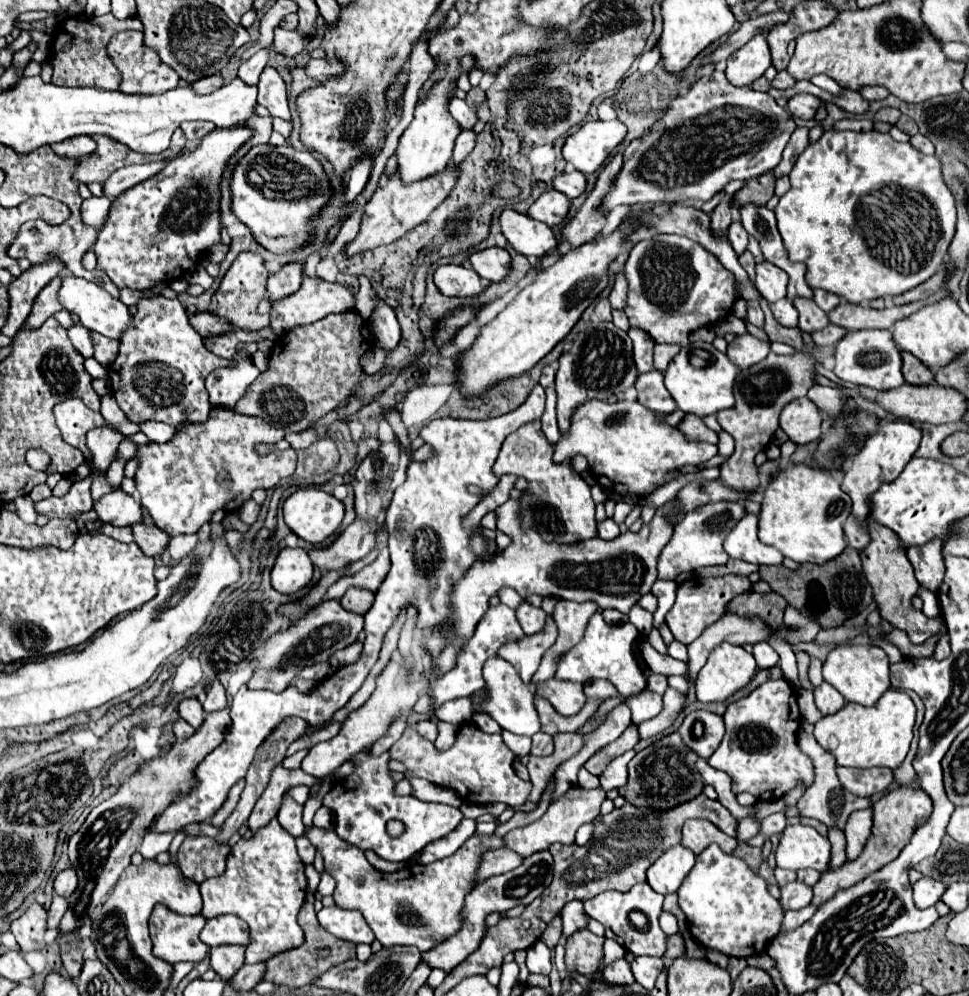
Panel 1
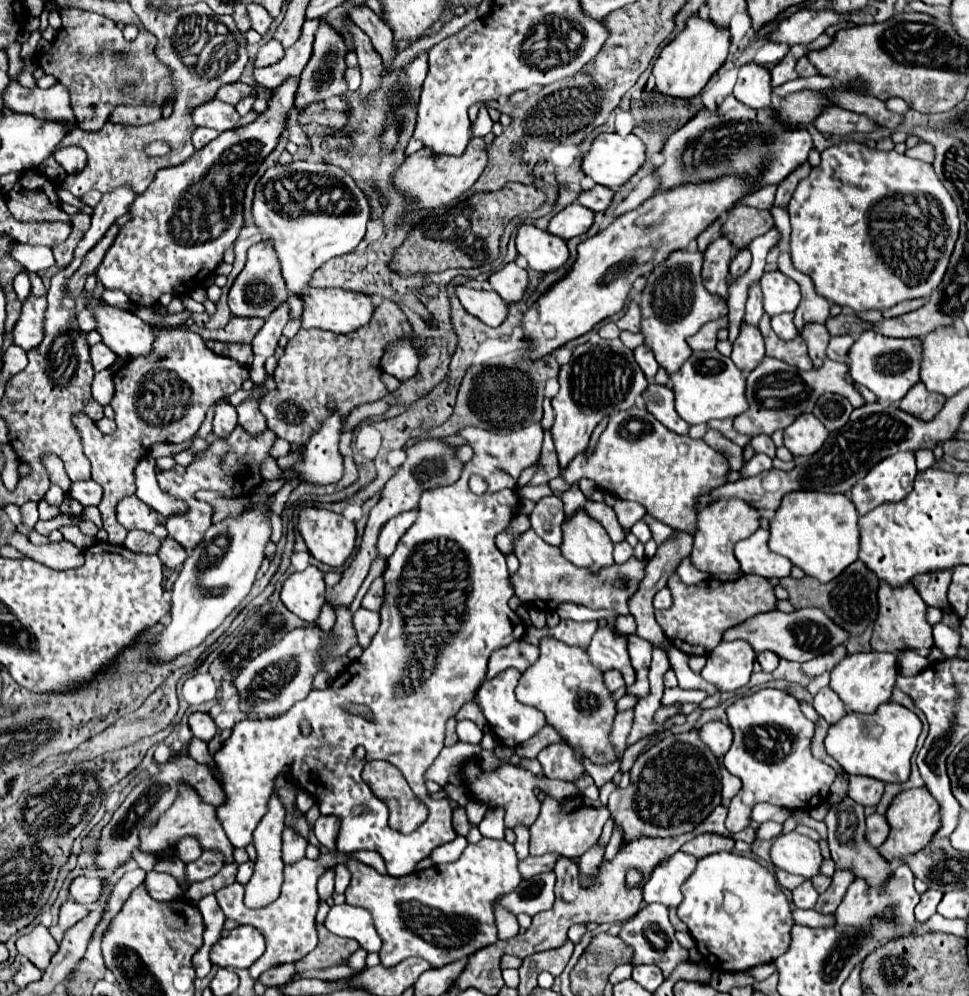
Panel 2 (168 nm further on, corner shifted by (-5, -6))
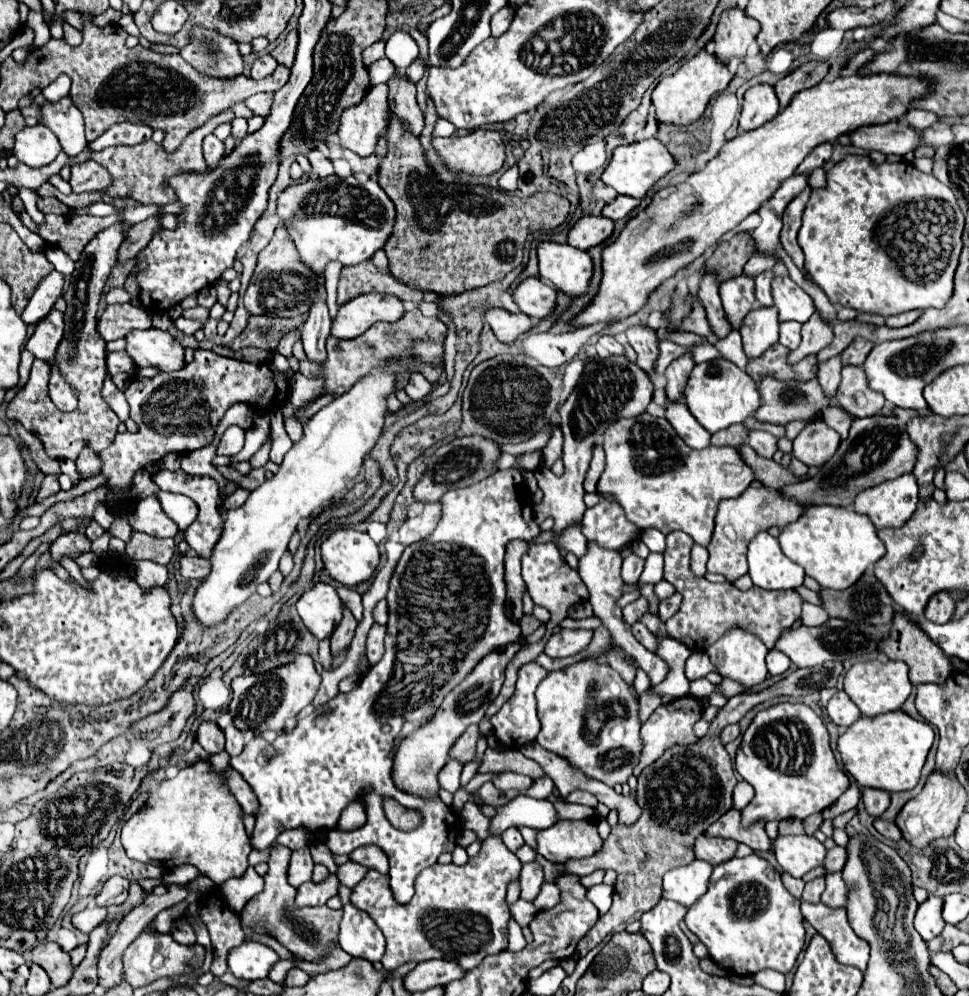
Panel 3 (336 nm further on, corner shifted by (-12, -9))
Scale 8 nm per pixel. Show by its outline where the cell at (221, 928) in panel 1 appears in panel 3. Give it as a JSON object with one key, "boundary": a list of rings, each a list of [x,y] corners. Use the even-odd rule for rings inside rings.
{"boundary":[[[243,942],[229,952],[229,970],[241,980],[259,980],[269,976],[269,968],[279,960],[279,956],[261,942]]]}

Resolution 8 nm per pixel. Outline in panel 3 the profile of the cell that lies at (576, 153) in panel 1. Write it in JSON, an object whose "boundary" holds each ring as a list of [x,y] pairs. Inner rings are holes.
{"boundary":[[[651,138],[651,140],[641,140],[641,142],[635,142],[635,144],[629,144],[629,146],[615,148],[613,160],[605,168],[601,180],[607,186],[615,188],[619,194],[641,200],[657,184],[657,180],[663,178],[665,174],[669,174],[673,168],[675,168],[675,160],[673,160],[671,152],[665,148],[665,144],[661,144],[661,140]]]}

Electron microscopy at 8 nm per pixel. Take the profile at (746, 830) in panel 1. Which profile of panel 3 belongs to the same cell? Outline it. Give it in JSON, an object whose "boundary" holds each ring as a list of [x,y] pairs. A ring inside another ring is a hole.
{"boundary":[[[791,818],[791,820],[781,820],[779,822],[779,834],[805,834],[803,822]]]}

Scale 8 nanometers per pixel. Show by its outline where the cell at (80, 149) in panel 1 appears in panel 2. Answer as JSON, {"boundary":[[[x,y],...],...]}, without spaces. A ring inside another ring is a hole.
{"boundary":[[[72,145],[72,147],[62,147],[54,153],[54,159],[64,167],[66,173],[78,173],[84,169],[86,165],[86,151],[82,151],[80,147]]]}

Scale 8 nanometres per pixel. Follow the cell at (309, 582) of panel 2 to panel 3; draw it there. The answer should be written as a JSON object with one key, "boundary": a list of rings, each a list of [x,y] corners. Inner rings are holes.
{"boundary":[[[319,582],[299,598],[297,612],[309,632],[317,640],[325,640],[333,636],[335,626],[341,622],[343,604],[333,586]]]}

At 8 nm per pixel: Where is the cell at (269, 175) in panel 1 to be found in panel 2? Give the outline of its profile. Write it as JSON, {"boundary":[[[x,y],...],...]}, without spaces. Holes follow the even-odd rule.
{"boundary":[[[292,161],[288,165],[276,163],[260,177],[252,201],[252,219],[272,241],[288,289],[296,295],[304,295],[312,273],[322,263],[350,253],[362,241],[370,219],[370,205],[352,177],[340,167],[330,163]]]}

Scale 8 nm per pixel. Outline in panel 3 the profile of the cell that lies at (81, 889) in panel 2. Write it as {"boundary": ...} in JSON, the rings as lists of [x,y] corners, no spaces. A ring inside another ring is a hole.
{"boundary":[[[113,876],[105,882],[105,886],[101,888],[101,892],[97,894],[95,902],[99,906],[113,906],[113,904],[121,904],[125,902],[127,894],[129,894],[129,880],[123,876]]]}

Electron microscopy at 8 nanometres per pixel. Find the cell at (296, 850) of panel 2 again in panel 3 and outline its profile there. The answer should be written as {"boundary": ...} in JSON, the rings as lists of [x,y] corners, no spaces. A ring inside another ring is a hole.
{"boundary":[[[301,848],[295,850],[289,862],[289,884],[293,888],[299,888],[301,884],[311,880],[311,872],[313,872],[313,860],[309,854],[309,848]]]}

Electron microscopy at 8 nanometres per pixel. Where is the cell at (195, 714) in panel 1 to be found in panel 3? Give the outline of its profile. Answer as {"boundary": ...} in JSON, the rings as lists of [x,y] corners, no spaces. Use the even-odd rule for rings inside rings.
{"boundary":[[[203,722],[197,730],[197,742],[207,750],[207,754],[217,754],[225,750],[225,736],[215,722]]]}

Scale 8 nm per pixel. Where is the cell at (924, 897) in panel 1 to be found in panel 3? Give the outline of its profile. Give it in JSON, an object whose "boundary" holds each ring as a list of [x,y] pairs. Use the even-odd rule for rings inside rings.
{"boundary":[[[929,896],[923,904],[919,904],[919,910],[915,914],[915,930],[921,934],[925,942],[931,938],[937,938],[943,932],[943,918],[941,918],[943,900],[939,896]]]}

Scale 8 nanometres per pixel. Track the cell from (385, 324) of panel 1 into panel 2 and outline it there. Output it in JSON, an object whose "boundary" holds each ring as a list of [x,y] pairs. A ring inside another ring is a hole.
{"boundary":[[[400,337],[398,341],[394,341],[394,345],[386,347],[386,353],[382,357],[382,369],[398,377],[400,381],[416,375],[418,353],[414,345],[410,345],[410,337]]]}

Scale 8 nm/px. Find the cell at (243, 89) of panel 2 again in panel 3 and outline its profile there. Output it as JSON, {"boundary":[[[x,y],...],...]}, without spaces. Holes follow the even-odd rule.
{"boundary":[[[253,94],[251,98],[245,100],[245,104],[261,118],[265,118],[269,114],[269,108],[273,104],[273,94]]]}

